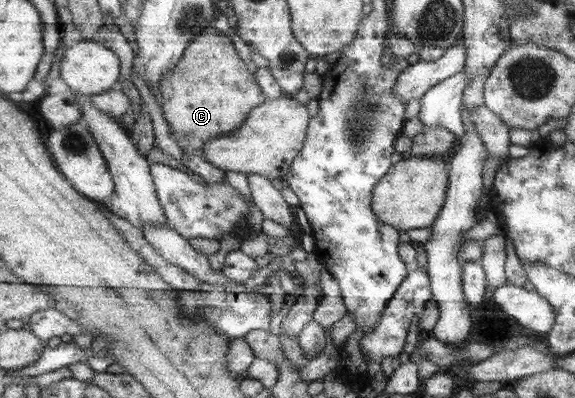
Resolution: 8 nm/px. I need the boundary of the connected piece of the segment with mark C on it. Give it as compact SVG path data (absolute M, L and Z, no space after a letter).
M213 26L208 27L190 43L181 61L162 79L159 90L163 95L164 114L171 124L173 135L185 154L196 156L204 155L203 146L209 143L210 139L220 138L237 130L250 117L251 111L268 101L255 73L250 72L247 63L239 57L231 41L231 34L221 35Z

